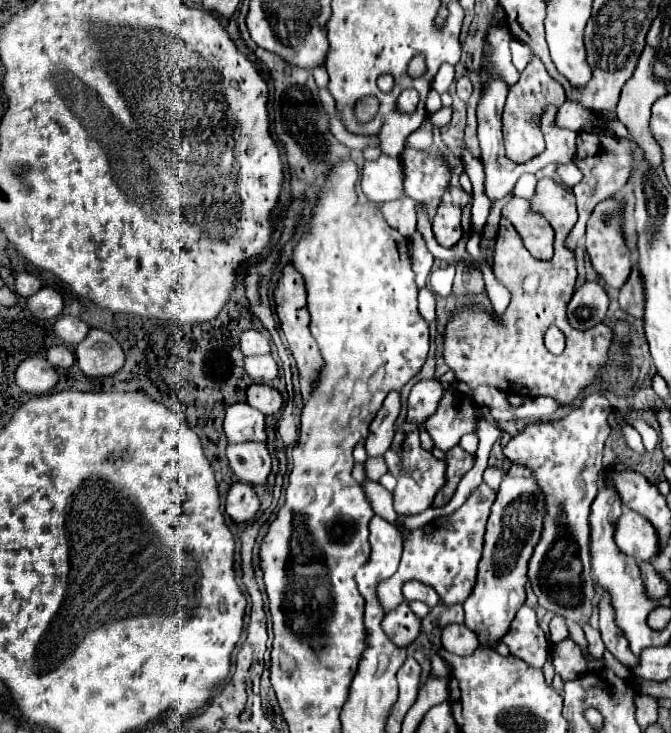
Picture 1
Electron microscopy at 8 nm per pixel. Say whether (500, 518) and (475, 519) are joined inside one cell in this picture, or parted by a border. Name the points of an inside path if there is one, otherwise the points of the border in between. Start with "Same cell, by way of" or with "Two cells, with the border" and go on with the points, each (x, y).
Two cells, with the border (467, 599), (476, 584), (478, 565), (482, 558), (484, 537), (486, 536), (487, 520), (490, 516), (491, 506), (495, 503), (497, 491)

